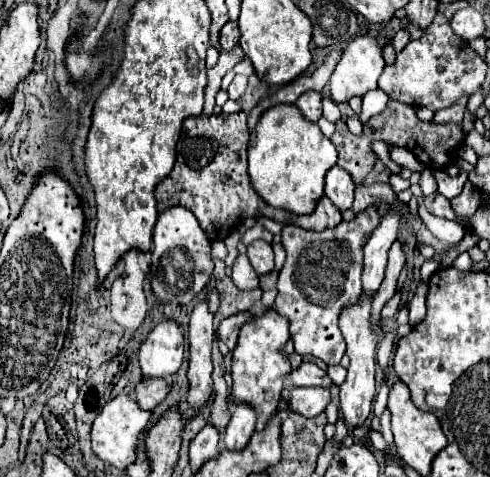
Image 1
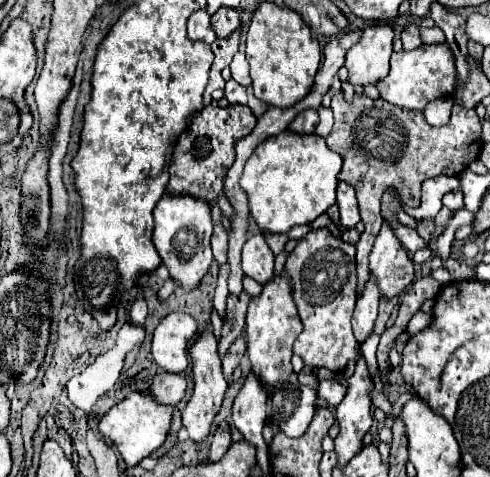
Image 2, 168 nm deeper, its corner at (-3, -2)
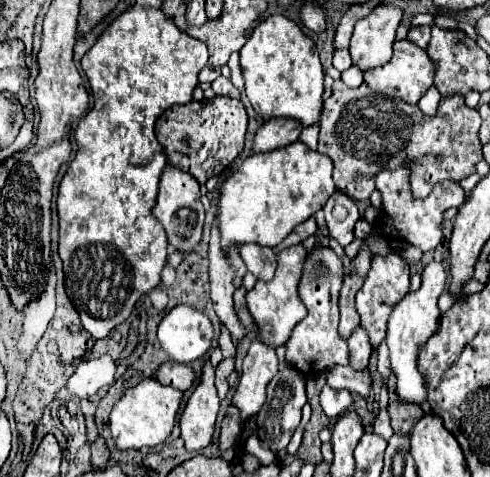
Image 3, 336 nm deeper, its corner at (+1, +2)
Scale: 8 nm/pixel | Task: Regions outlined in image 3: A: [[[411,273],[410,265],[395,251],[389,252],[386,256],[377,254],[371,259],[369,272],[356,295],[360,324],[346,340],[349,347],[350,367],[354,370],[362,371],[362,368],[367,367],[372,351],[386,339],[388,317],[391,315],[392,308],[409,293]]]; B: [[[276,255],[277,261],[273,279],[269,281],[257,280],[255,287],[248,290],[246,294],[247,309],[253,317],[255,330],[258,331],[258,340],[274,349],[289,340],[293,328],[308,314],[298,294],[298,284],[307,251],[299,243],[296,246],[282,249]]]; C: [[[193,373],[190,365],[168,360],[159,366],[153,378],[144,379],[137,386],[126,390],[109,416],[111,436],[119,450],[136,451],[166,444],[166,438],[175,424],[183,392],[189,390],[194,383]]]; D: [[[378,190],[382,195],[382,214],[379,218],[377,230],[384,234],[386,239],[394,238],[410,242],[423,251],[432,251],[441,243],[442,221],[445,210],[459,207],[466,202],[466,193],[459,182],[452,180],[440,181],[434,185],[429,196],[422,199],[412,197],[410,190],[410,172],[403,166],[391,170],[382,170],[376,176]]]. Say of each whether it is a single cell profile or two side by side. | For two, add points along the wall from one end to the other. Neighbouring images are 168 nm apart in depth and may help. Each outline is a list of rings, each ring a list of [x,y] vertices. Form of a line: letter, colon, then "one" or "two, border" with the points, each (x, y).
A: two, border (360, 322), (367, 332), (367, 338), (373, 349)
B: one
C: two, border (154, 378), (165, 386), (175, 387), (182, 392)
D: one

